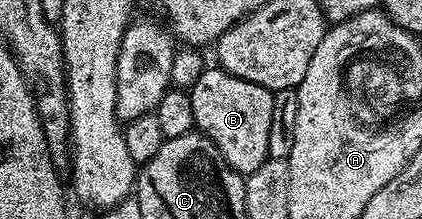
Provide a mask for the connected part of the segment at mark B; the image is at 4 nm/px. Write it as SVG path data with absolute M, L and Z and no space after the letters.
M217 65L207 66L206 71L200 73L200 81L196 81L196 85L189 88L189 92L195 128L214 142L216 149L220 149L224 161L228 161L230 168L243 177L260 169L260 165L264 165L264 161L270 158L268 132L272 126L274 92L252 81L244 81L244 77L236 77Z

